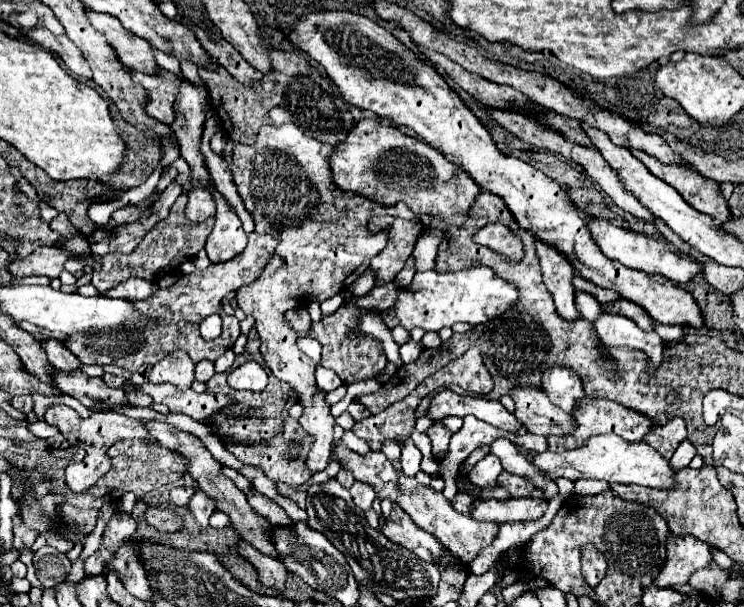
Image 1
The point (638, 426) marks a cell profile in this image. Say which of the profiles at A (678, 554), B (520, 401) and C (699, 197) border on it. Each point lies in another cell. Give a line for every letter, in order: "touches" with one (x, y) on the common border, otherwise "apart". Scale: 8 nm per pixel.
A: apart
B: touches (573, 429)
C: apart

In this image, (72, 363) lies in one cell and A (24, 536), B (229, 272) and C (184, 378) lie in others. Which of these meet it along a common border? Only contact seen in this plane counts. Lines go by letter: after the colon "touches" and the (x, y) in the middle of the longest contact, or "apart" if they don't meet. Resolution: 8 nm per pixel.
A: apart
B: touches (70, 352)
C: apart

